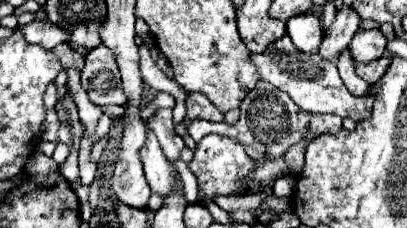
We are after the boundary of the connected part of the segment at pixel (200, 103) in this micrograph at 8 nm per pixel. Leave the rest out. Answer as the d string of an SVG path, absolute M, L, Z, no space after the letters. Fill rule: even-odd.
M190 92L188 98L186 98L186 118L176 126L178 136L184 138L188 134L188 124L194 122L194 120L198 120L198 118L204 118L204 120L210 122L222 122L225 116L204 94Z

